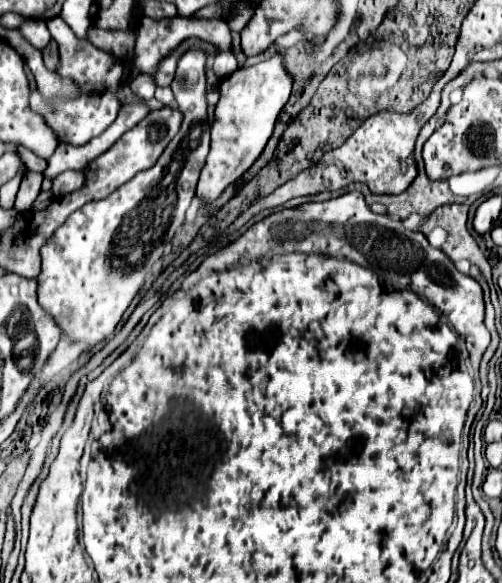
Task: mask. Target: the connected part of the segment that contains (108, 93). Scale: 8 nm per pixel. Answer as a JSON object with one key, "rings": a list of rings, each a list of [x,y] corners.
{"rings":[[[60,17],[48,19],[46,25],[48,25],[52,39],[60,47],[58,75],[74,79],[82,87],[82,95],[78,99],[60,99],[54,105],[48,105],[38,91],[32,91],[30,107],[36,113],[44,115],[48,125],[58,133],[60,141],[66,141],[70,145],[84,145],[92,137],[98,137],[100,133],[104,133],[114,123],[118,109],[120,109],[120,103],[116,99],[116,91],[122,85],[124,67],[118,59],[114,59],[112,53],[106,53],[106,51],[94,47],[90,41],[80,41]]]}

